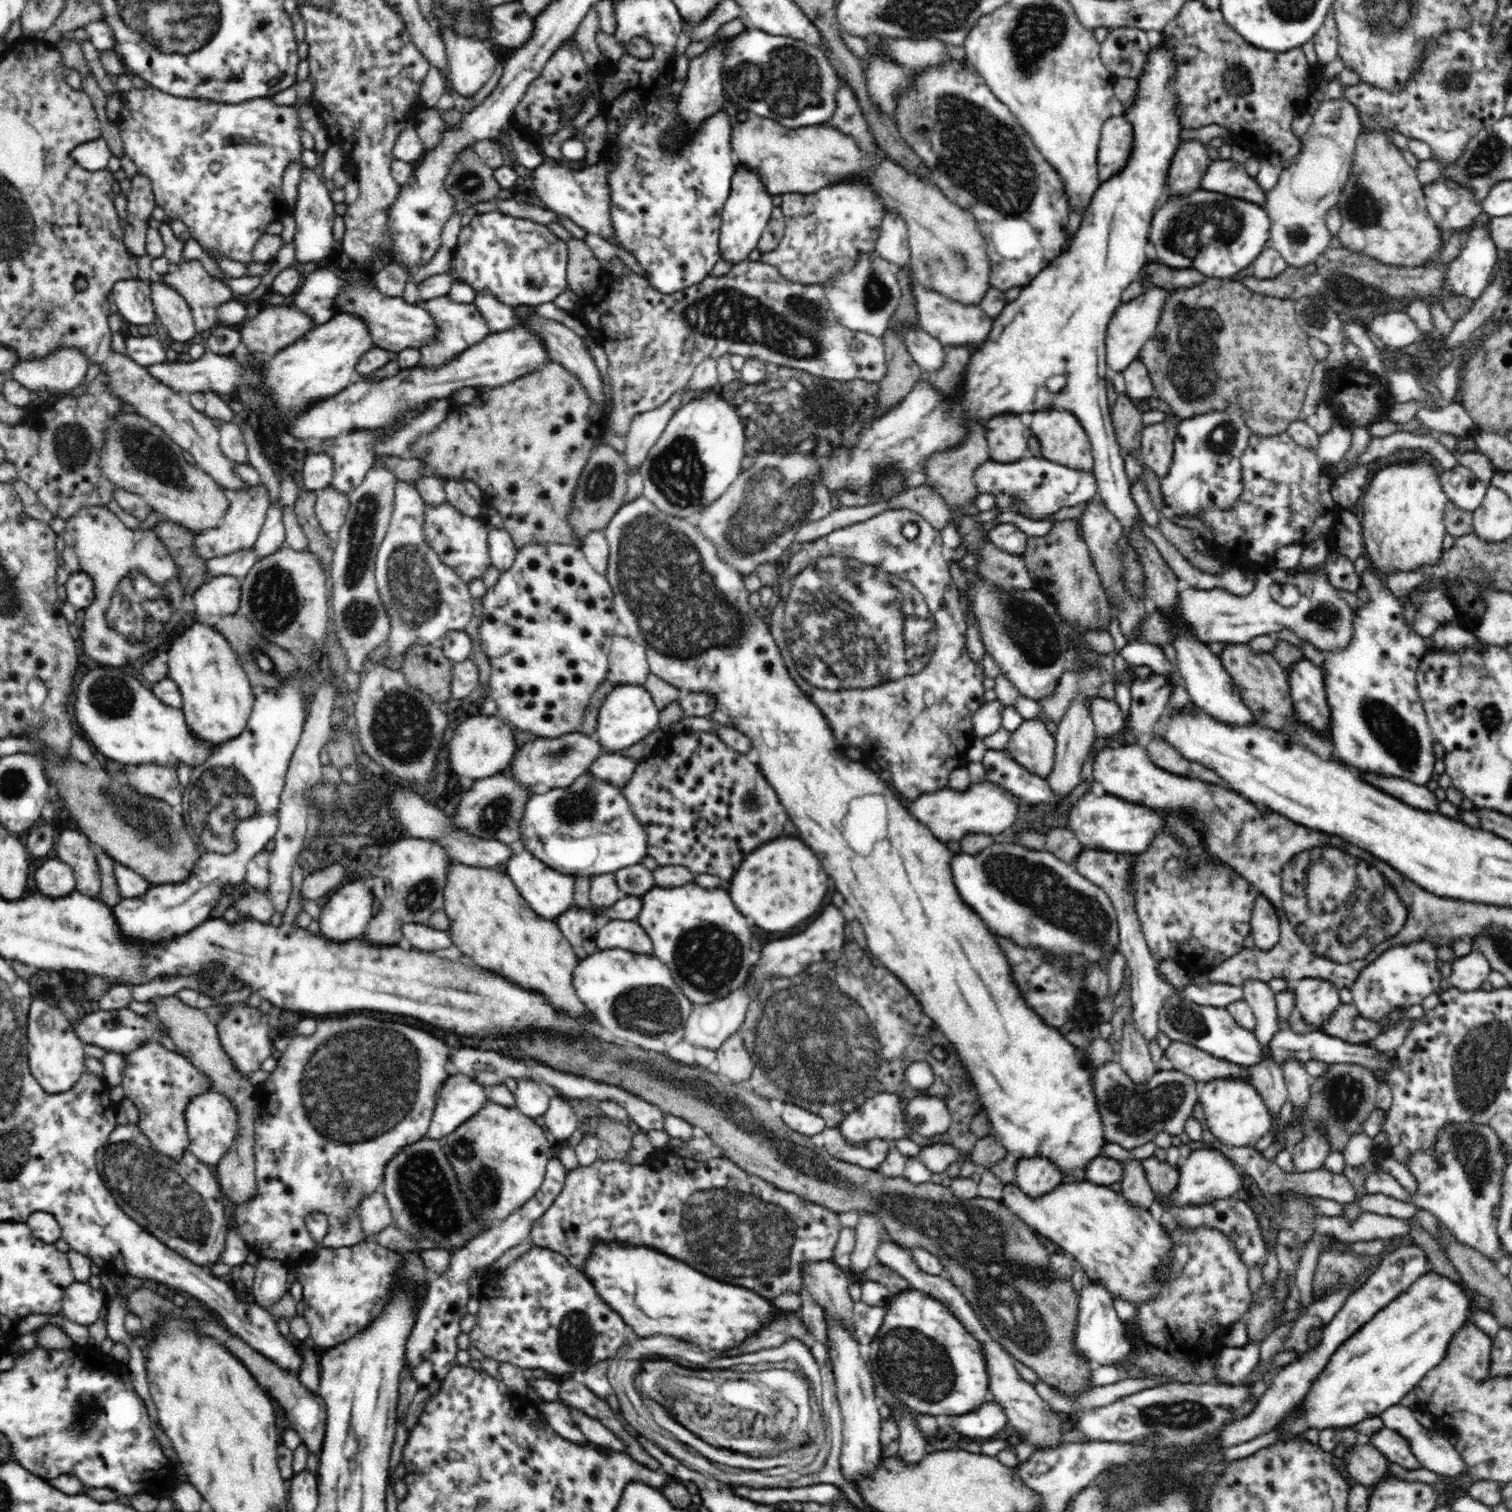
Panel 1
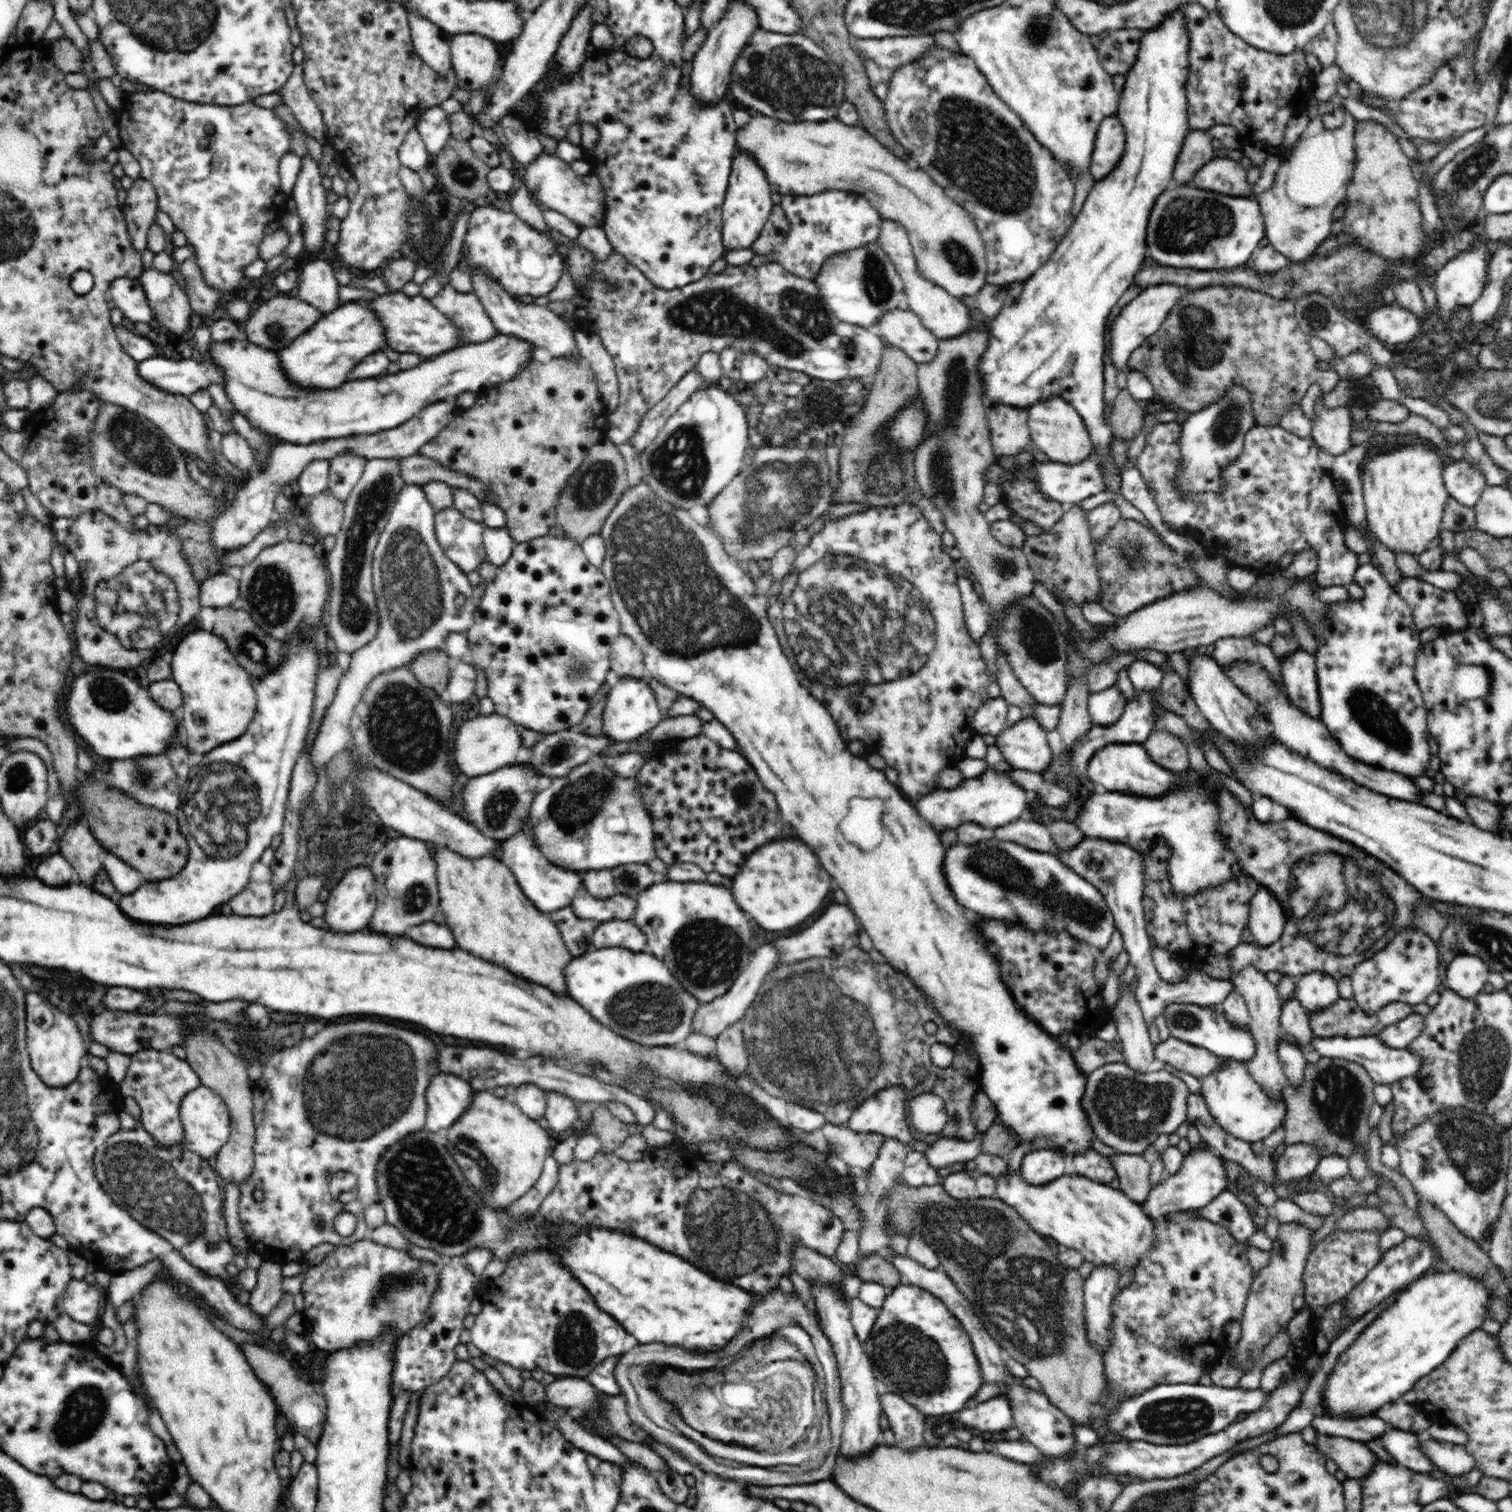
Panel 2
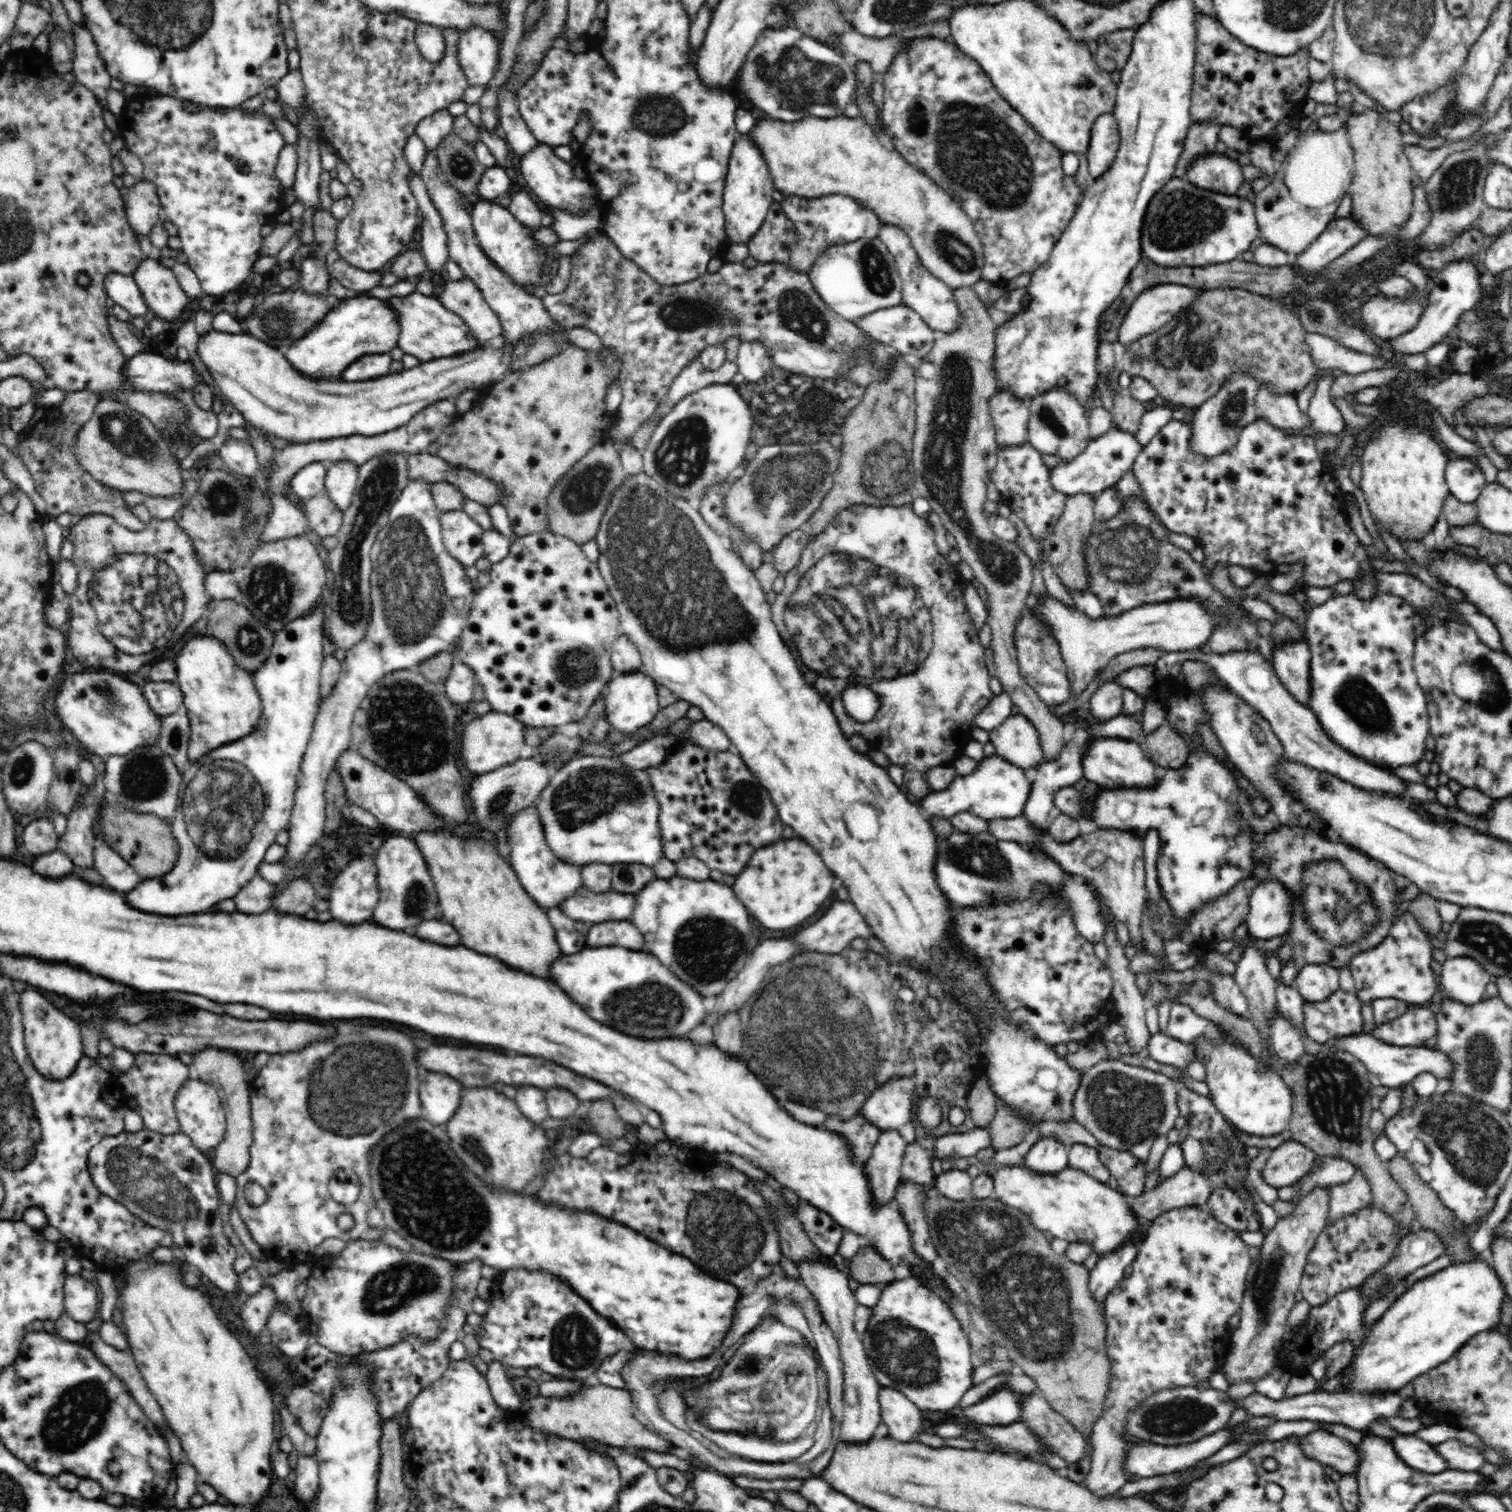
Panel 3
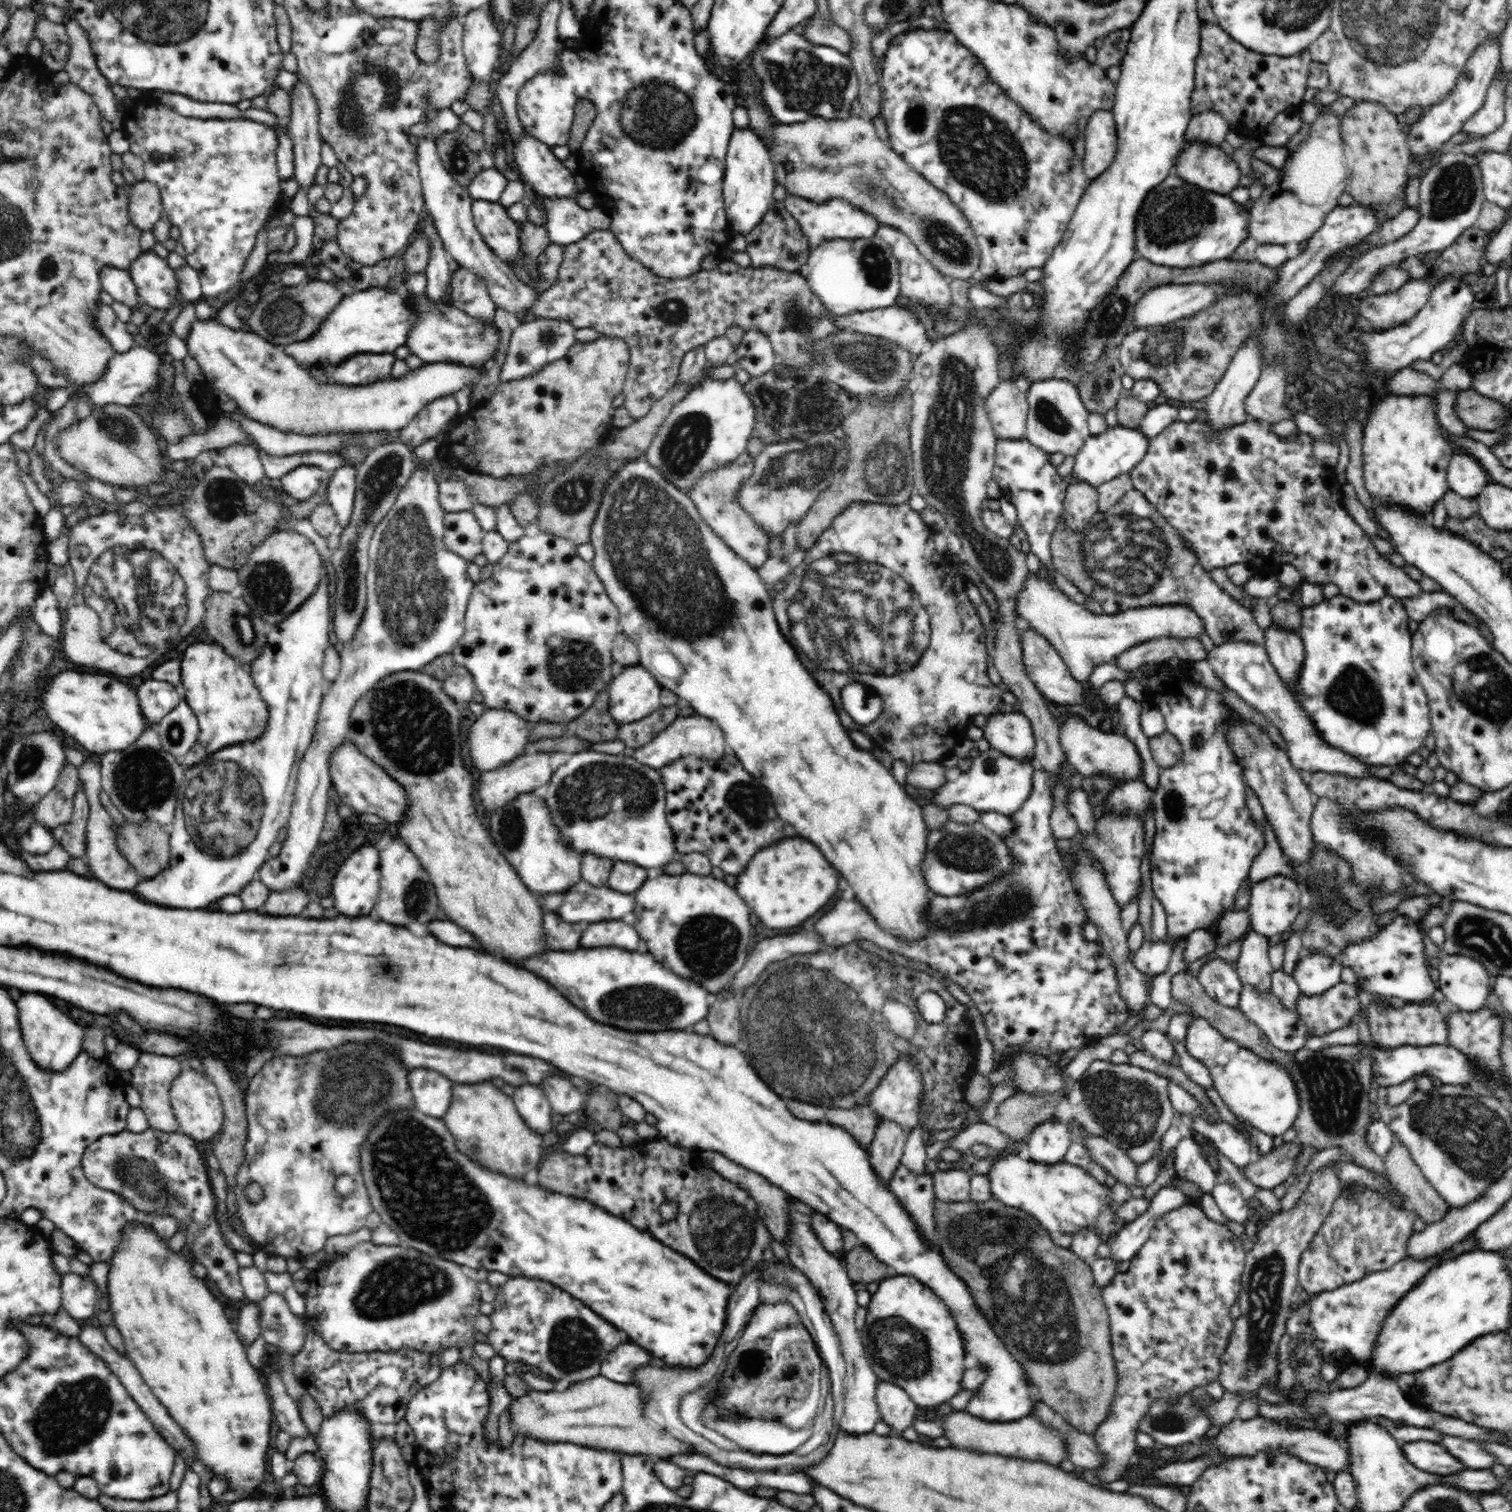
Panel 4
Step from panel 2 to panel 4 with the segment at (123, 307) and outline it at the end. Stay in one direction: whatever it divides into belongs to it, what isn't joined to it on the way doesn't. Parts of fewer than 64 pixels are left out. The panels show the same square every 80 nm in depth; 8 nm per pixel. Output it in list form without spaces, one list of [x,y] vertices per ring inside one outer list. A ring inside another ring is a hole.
[[[104,266],[100,270],[100,284],[112,296],[113,300],[129,306],[131,309],[138,306],[140,298],[137,296],[129,271],[120,270],[113,266]]]

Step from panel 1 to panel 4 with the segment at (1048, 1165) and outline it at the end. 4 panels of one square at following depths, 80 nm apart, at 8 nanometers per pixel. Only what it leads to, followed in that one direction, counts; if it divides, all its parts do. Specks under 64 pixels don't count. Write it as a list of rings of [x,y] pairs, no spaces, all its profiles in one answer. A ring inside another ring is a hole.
[[[1051,1119],[1038,1124],[1026,1137],[1025,1157],[1038,1164],[1064,1162],[1064,1154],[1071,1141],[1071,1126],[1053,1123]]]

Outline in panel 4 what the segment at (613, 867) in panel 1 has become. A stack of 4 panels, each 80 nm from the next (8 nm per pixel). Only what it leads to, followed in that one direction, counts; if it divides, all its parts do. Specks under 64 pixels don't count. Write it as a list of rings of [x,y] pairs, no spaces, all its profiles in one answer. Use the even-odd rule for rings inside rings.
[[[626,749],[619,755],[591,750],[573,754],[553,772],[551,781],[542,790],[542,797],[561,839],[578,855],[589,852],[612,861],[638,865],[652,873],[678,859],[674,835],[666,820],[665,790],[659,771],[640,764],[633,757],[632,749]]]

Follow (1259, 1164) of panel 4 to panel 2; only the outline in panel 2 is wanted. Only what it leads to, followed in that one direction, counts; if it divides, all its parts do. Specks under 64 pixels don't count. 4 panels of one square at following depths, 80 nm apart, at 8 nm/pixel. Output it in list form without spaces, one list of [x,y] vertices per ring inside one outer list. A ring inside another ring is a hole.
[[[1308,1143],[1286,1146],[1283,1155],[1274,1160],[1276,1184],[1286,1184],[1320,1171],[1320,1151]]]

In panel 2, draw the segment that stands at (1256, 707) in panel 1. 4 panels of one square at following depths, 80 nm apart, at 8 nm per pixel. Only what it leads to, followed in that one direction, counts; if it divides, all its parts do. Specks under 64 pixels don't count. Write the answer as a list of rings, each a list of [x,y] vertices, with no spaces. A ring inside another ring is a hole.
[[[1253,635],[1246,636],[1246,638],[1236,638],[1235,636],[1228,636],[1228,638],[1218,638],[1216,642],[1214,642],[1214,651],[1212,655],[1217,663],[1222,666],[1230,666],[1232,662],[1255,662],[1258,666],[1261,666],[1267,672],[1270,672],[1270,678],[1282,687],[1282,691],[1284,691],[1282,684],[1282,667],[1280,667],[1280,661],[1277,659],[1276,654],[1273,653],[1270,645],[1266,646],[1262,644],[1260,641],[1256,640]]]

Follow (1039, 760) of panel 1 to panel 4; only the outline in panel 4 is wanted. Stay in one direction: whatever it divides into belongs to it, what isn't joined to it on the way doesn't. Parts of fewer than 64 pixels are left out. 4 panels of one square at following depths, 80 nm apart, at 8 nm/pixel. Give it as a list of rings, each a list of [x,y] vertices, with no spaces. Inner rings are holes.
[[[994,713],[986,726],[982,726],[984,738],[991,748],[1016,760],[1033,761],[1034,729],[1021,713]]]

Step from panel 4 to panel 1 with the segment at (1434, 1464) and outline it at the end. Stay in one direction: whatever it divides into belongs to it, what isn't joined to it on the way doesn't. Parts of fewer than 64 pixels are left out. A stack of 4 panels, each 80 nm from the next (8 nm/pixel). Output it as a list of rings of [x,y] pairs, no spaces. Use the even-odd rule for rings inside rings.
[[[1385,1427],[1378,1430],[1376,1434],[1372,1434],[1370,1444],[1380,1450],[1380,1452],[1383,1452],[1386,1459],[1407,1470],[1422,1468],[1420,1463],[1418,1463],[1418,1459],[1414,1457],[1410,1450],[1410,1443],[1395,1431]]]

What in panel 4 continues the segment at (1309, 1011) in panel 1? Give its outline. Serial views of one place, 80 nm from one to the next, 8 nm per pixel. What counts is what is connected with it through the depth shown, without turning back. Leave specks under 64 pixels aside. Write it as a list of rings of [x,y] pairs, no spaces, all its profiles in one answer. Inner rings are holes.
[[[1307,952],[1298,960],[1292,975],[1304,995],[1317,996],[1341,982],[1342,968],[1339,958]]]

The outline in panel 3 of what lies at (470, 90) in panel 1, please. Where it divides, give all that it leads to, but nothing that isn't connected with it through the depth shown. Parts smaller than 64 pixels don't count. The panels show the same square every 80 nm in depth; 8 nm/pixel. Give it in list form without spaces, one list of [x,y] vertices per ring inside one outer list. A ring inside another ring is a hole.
[[[482,27],[462,31],[458,40],[458,60],[468,87],[483,86],[494,78],[499,63],[498,48],[496,36]]]

